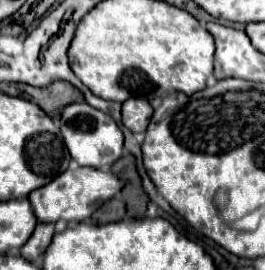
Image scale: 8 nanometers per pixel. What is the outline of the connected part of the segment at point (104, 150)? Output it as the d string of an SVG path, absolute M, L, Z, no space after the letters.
M85 102L69 104L63 110L61 120L59 120L59 128L63 132L63 138L65 138L65 144L71 152L71 158L79 166L105 168L105 166L111 166L117 158L121 158L121 152L123 152L123 132L121 132L121 128L117 126L117 122L109 114L89 106Z

